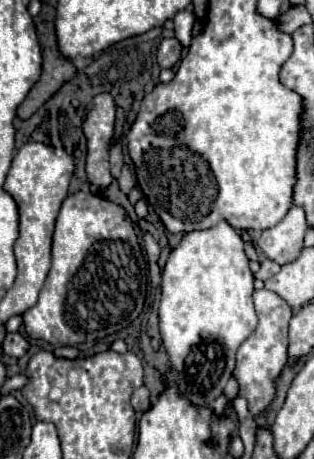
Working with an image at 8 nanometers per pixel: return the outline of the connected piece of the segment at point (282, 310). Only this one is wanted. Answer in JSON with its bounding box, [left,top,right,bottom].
[235,289,293,415]

